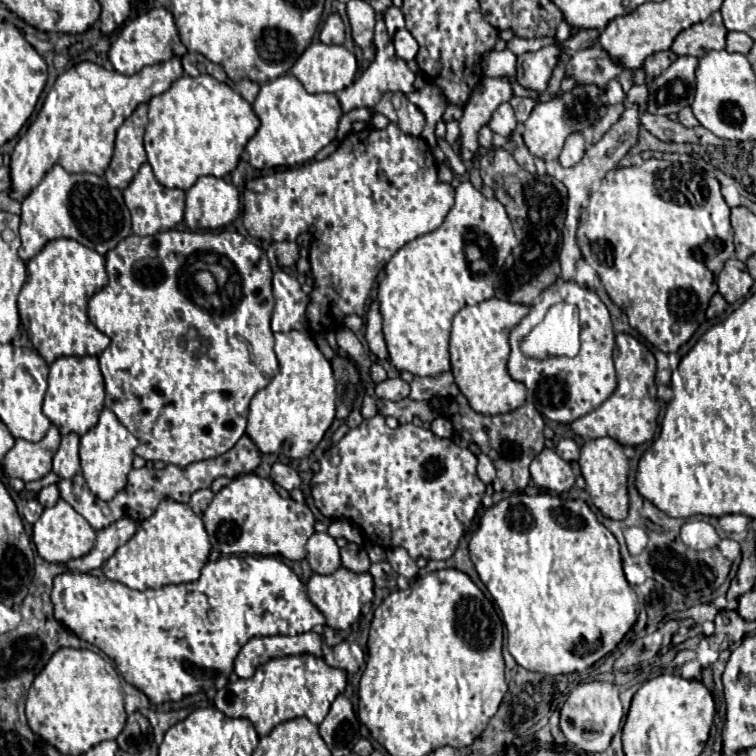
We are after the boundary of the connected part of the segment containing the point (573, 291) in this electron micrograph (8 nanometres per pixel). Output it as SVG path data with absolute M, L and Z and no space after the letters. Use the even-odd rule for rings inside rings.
M558 280L556 284L548 286L540 294L540 302L530 308L530 312L520 320L516 328L512 328L510 336L510 360L508 360L508 372L516 382L522 382L528 388L528 398L536 404L542 416L554 420L554 422L574 422L576 418L586 416L594 408L598 408L616 388L616 374L614 374L614 362L612 362L612 352L614 352L614 328L610 320L610 312L604 306L604 302L598 298L598 294L586 286L580 286L574 280ZM556 302L570 302L580 308L580 340L582 348L576 358L566 358L566 356L556 356L548 358L542 362L528 360L518 352L518 340L522 334L526 334L530 328L534 328L548 308Z

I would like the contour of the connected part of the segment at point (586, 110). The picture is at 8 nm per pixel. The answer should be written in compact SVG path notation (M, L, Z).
M586 84L586 86L574 86L572 92L560 94L550 102L540 102L532 110L530 118L524 122L524 142L528 150L542 158L542 160L556 160L560 156L560 150L564 146L564 140L568 134L584 132L592 126L592 122L598 118L598 110L602 114L604 106L600 104L600 88Z

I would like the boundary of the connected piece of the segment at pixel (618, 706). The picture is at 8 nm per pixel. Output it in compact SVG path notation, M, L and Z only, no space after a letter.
M586 682L576 686L566 704L560 710L560 728L564 736L584 752L604 752L610 746L612 736L622 728L622 702L618 698L618 686L610 682Z

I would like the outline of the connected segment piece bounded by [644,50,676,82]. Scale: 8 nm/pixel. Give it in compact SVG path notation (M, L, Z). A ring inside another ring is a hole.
M672 50L656 52L656 54L648 56L646 62L644 62L644 72L646 72L646 76L648 76L648 82L654 80L656 76L660 76L674 60L676 60L676 54L674 54Z

